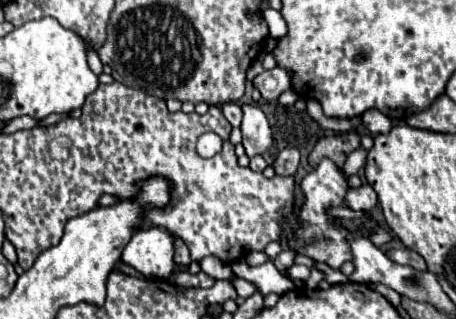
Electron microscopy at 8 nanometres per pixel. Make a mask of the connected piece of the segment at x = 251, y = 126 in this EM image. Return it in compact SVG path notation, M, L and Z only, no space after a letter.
M242 104L242 146L246 154L254 158L256 154L264 154L272 144L272 130L264 116L264 112L256 104Z

